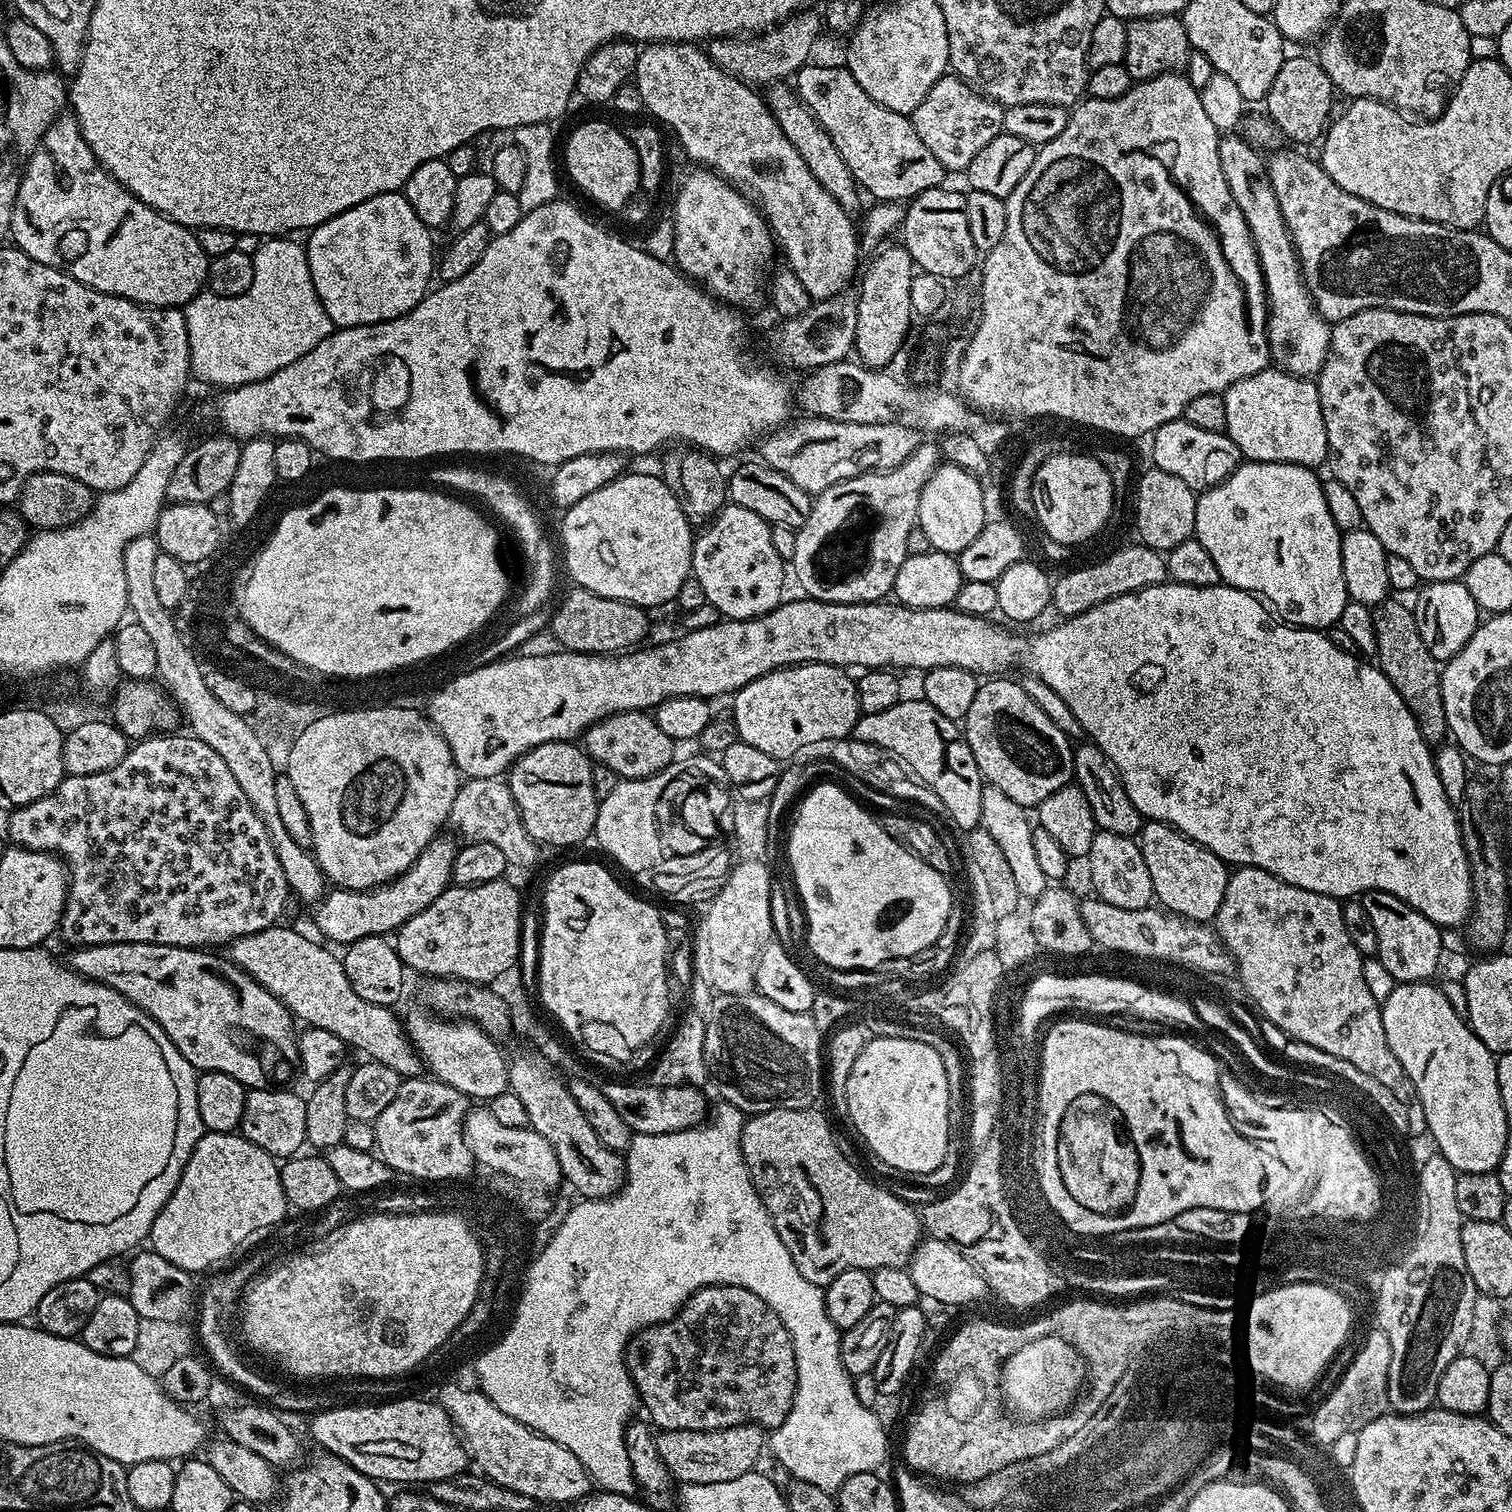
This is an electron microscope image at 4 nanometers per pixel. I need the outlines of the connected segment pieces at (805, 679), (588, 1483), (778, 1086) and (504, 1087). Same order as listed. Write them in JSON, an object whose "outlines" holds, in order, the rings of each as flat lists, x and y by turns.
{"outlines":[[[798,664,791,668,776,668,742,686,735,693,733,700,736,701,730,706,739,743,754,746,754,750,762,750,762,754,770,754,770,758,775,760,788,762,791,756,799,757,801,749,810,746,810,742,851,737,862,713,855,679,844,672,847,671,843,667,834,664]],[[456,1382,445,1383,448,1385,441,1390,440,1396,438,1395,438,1403,446,1410,452,1425,459,1432,460,1439,464,1442,464,1449,468,1452,469,1461,488,1479,493,1480,498,1486,506,1486,506,1490,526,1494,533,1502,540,1503,541,1500,544,1504,572,1506,593,1491,591,1476,582,1466,582,1462,578,1462,578,1458,574,1458,574,1454,566,1450,566,1446,558,1446,558,1442,530,1430,522,1422,510,1418,510,1414,502,1414,502,1410,498,1410,498,1406,494,1406,494,1402,490,1402,490,1398,484,1392,479,1390,467,1392,454,1383]],[[726,994,721,999,715,999,714,1006,711,1007,711,1013,705,1019,705,1066,708,1068,711,1083,714,1082,720,1087,719,1099,738,1106,745,1114,778,1110,779,1108,810,1108,817,1103,816,1095,820,1092,820,1080,822,1084,822,1033,815,1026,811,1012,785,1010,782,1006,778,1006,778,1002,770,1002,770,998,759,994,746,996]],[[419,1006,406,1016,406,1027,412,1044,419,1052,421,1060,424,1061,427,1069,435,1079,441,1080,443,1084,454,1086,463,1096,471,1098,476,1102,487,1102,493,1100,498,1094,509,1091,508,1087,508,1066,509,1061,504,1060,500,1048,495,1039,489,1036,475,1020,471,1018,445,1018,427,1007]]]}

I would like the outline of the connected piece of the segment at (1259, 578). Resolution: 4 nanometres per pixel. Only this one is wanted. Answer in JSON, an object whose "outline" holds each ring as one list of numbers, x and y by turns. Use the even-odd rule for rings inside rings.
{"outline":[[1253,460,1251,462,1241,463,1233,470,1230,475,1227,476,1224,481,1220,484,1215,484,1214,487,1207,489,1199,493,1196,501,1196,530,1194,533,1194,539,1198,542,1202,542,1202,546,1206,546,1206,554,1210,554,1210,558,1214,558,1214,566,1218,566,1218,574,1220,575,1221,581,1225,584,1229,584,1232,588,1237,588,1243,592,1250,592,1255,594,1257,597,1263,598,1271,607,1274,609,1275,615,1279,617,1285,624,1291,624,1297,628,1315,628,1317,630,1327,630,1333,626,1339,625,1340,615,1342,610,1347,604,1350,603,1348,599,1348,591,1346,590,1346,578,1342,578,1342,564,1340,554,1340,537,1342,535,1341,529,1337,528,1336,523,1330,518,1330,512,1326,506,1326,500,1324,498,1324,488,1322,485,1321,477,1316,477,1317,473,1310,468,1303,468,1301,464,1283,464,1282,462,1258,462]]}

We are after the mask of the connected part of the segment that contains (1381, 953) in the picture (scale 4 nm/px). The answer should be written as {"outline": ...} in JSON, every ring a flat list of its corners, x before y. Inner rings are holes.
{"outline":[[1365,892,1362,899,1366,914,1370,914,1370,922,1374,922,1375,957,1382,962,1382,966,1396,982,1402,984,1431,981,1444,952,1444,943,1440,937,1442,929,1430,922,1430,918,1414,910,1414,906,1402,902,1402,898,1394,898,1394,894,1389,892]]}

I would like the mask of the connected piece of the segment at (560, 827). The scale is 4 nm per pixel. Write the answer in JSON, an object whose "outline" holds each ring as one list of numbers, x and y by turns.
{"outline":[[551,740,534,746,512,765,506,776,508,788,520,808,520,817,537,845,568,848,593,835,598,797,592,785,593,761,579,743]]}

